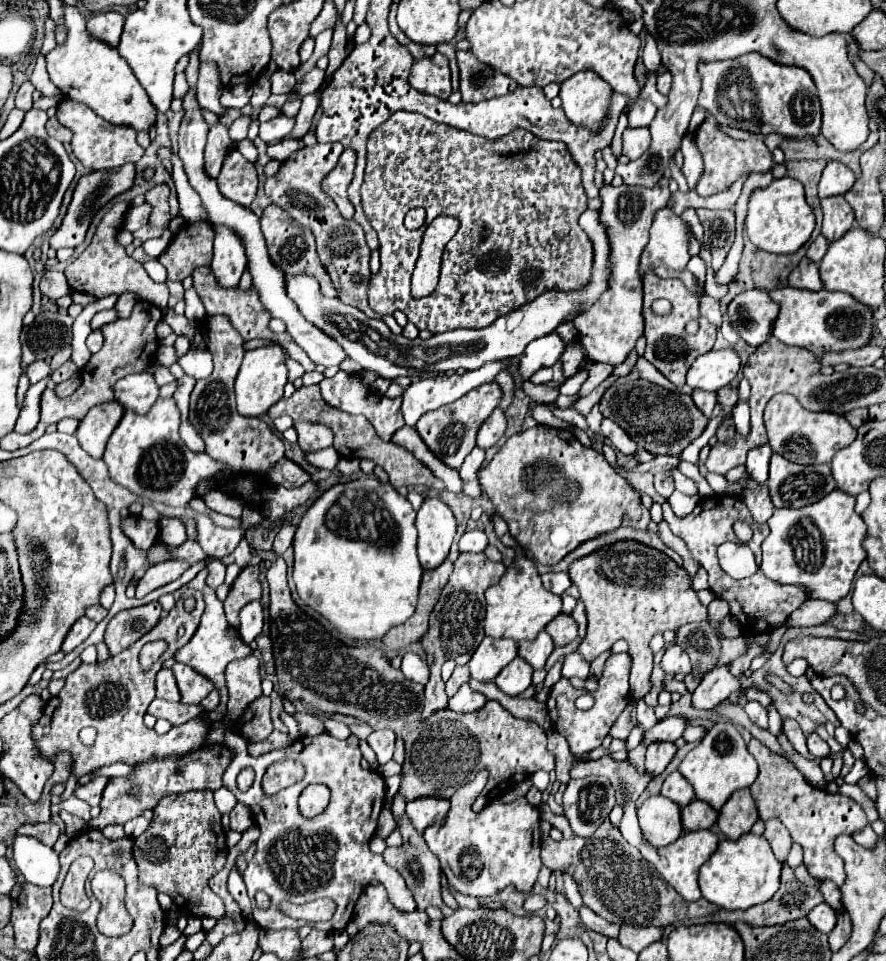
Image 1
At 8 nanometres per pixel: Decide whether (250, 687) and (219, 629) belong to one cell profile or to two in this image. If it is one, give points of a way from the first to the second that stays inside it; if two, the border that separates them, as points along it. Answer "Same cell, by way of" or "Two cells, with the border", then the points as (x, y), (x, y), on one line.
Two cells, with the border (227, 704), (228, 697), (224, 676), (227, 665), (231, 661), (246, 658), (247, 656), (250, 656), (250, 654), (253, 653)

